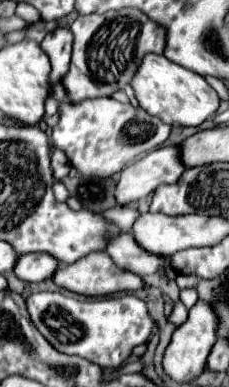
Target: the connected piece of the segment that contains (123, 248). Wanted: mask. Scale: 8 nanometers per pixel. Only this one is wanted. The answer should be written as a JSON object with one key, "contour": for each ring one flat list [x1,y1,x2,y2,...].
{"contour":[[129,233,119,235,113,243,109,243,105,253,109,253,119,267,123,267,125,271,133,271,137,275,153,275,169,265,167,257,145,251]]}

